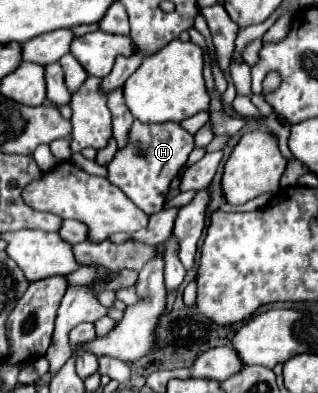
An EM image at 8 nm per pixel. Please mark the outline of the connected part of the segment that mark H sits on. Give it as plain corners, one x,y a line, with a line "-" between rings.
134,120
128,142
124,148
120,148
114,156
114,160
106,166
108,168
108,182
118,186
140,210
146,214
160,212
166,194
170,190
170,182
178,174
178,170
186,164
190,152
194,148
194,136
188,134
180,124
162,122
162,124
144,124
140,120

